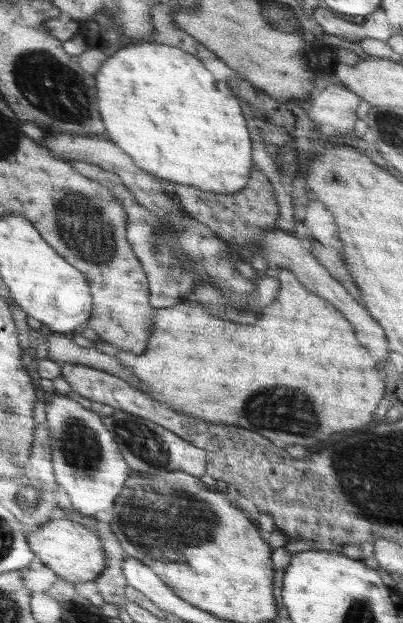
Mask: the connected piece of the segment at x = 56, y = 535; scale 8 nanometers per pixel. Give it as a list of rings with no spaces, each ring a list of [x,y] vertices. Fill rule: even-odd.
[[[51,519],[38,527],[38,530],[26,531],[30,550],[60,579],[76,583],[78,580],[95,580],[106,566],[105,552],[94,531],[69,519]]]

